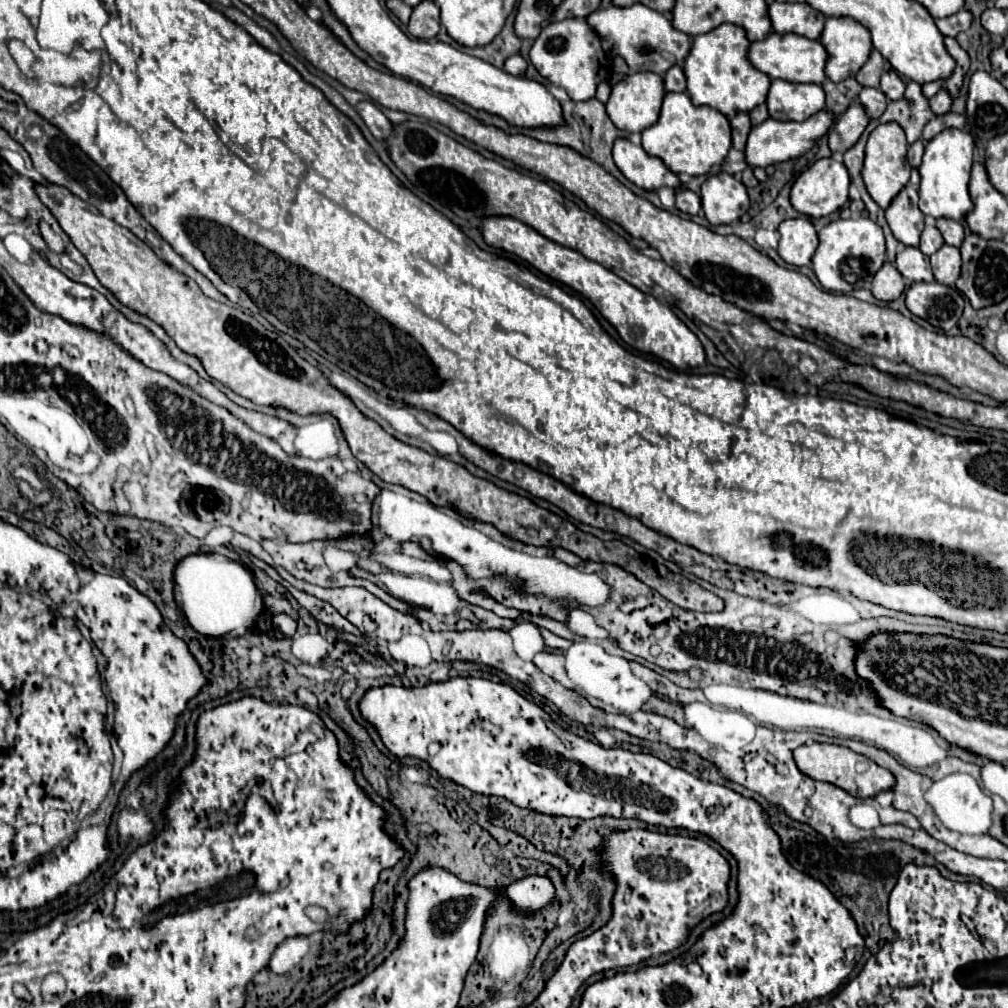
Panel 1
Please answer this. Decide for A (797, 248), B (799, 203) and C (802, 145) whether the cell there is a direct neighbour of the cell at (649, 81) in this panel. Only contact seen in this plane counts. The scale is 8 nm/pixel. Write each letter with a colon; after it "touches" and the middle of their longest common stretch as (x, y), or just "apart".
A: apart
B: apart
C: apart

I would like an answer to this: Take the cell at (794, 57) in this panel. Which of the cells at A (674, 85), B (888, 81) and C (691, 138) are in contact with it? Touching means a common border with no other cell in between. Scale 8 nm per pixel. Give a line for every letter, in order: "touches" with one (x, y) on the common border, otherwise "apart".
A: apart
B: apart
C: apart

